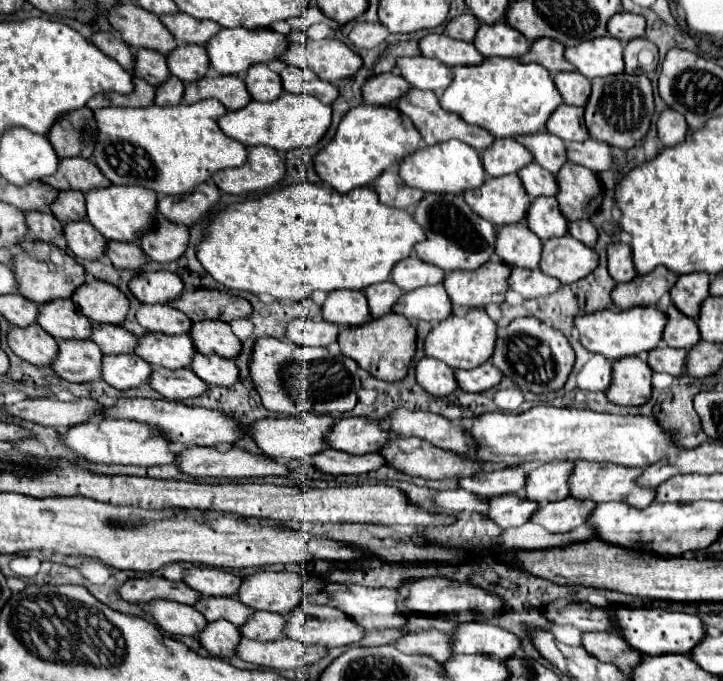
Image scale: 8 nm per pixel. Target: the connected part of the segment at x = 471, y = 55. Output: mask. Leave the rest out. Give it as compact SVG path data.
M430 33L430 35L422 37L418 41L418 47L420 47L420 53L424 57L436 57L448 67L476 65L476 63L484 61L484 57L476 51L476 47L472 43L452 39L452 37L444 35L444 33L442 35Z

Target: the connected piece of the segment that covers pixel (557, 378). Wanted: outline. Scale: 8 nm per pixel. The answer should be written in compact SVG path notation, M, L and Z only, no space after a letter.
M516 317L508 327L498 331L496 349L490 361L504 373L504 377L512 379L520 389L546 393L564 387L574 367L574 349L560 331L546 325L544 321L536 317Z

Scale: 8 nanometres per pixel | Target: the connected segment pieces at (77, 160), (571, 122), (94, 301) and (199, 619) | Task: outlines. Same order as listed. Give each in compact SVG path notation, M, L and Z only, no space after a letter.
M66 157L58 161L58 169L54 175L44 177L44 183L52 185L58 191L64 189L78 189L82 193L90 191L92 187L108 187L108 179L100 175L100 169L84 157Z
M562 103L548 119L546 129L548 133L564 139L566 143L570 141L584 141L588 139L588 129L584 127L584 109L582 107L574 107L574 105L566 105Z
M88 279L80 285L72 293L72 301L90 321L112 325L120 325L130 309L126 295L118 287L100 279Z
M154 599L148 603L148 613L152 619L170 635L190 635L194 637L200 627L204 627L206 619L192 605Z

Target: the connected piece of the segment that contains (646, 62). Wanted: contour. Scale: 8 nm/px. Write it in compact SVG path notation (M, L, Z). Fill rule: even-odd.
M644 37L632 39L626 47L624 47L624 73L632 75L634 73L648 73L654 71L658 65L658 49L654 43L650 43Z

